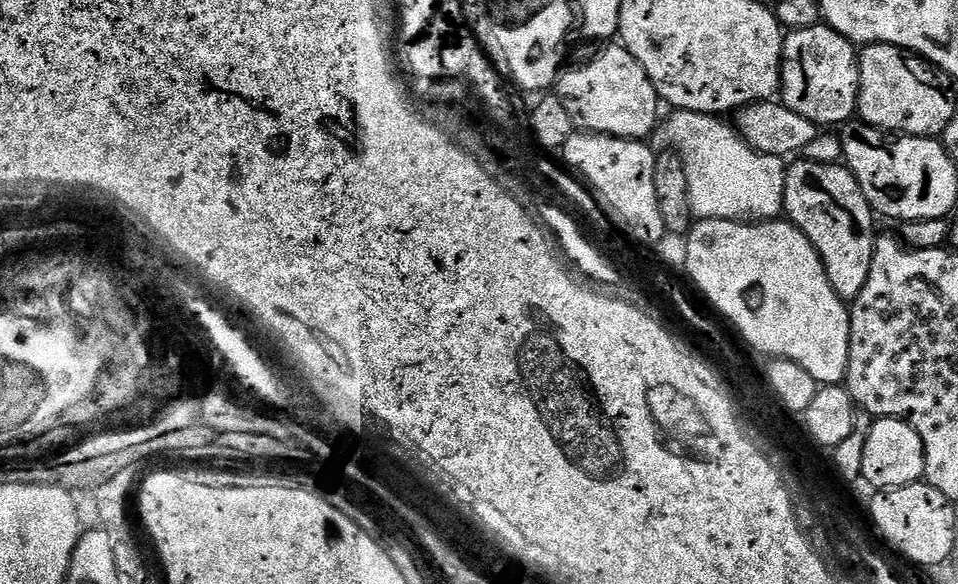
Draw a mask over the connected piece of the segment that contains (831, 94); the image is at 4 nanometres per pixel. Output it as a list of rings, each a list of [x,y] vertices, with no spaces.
[[[821,22],[813,28],[798,28],[789,31],[784,38],[784,61],[780,67],[780,86],[782,102],[794,114],[802,114],[802,118],[810,118],[818,126],[836,124],[843,126],[857,115],[856,99],[860,93],[860,57],[857,45],[842,34]]]

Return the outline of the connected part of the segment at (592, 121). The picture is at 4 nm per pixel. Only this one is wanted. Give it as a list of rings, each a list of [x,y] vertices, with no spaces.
[[[612,42],[601,48],[604,49],[589,64],[584,64],[581,68],[570,69],[571,67],[569,67],[557,79],[554,85],[555,95],[559,96],[560,101],[566,106],[573,125],[577,129],[597,136],[617,136],[623,140],[644,140],[651,132],[653,135],[658,128],[658,116],[656,120],[658,97],[654,86],[650,82],[646,70],[642,70],[638,58],[634,58],[634,54],[630,54],[619,43]]]

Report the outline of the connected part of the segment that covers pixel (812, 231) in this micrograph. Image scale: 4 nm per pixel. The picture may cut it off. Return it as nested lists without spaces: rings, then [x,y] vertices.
[[[796,158],[787,165],[784,173],[786,186],[784,187],[784,212],[787,219],[795,224],[814,246],[824,264],[826,274],[830,278],[830,286],[840,295],[841,300],[851,302],[862,294],[862,286],[870,278],[870,262],[876,249],[877,217],[874,215],[866,194],[862,194],[862,186],[854,178],[854,174],[843,163],[822,164],[810,162],[803,158]]]

